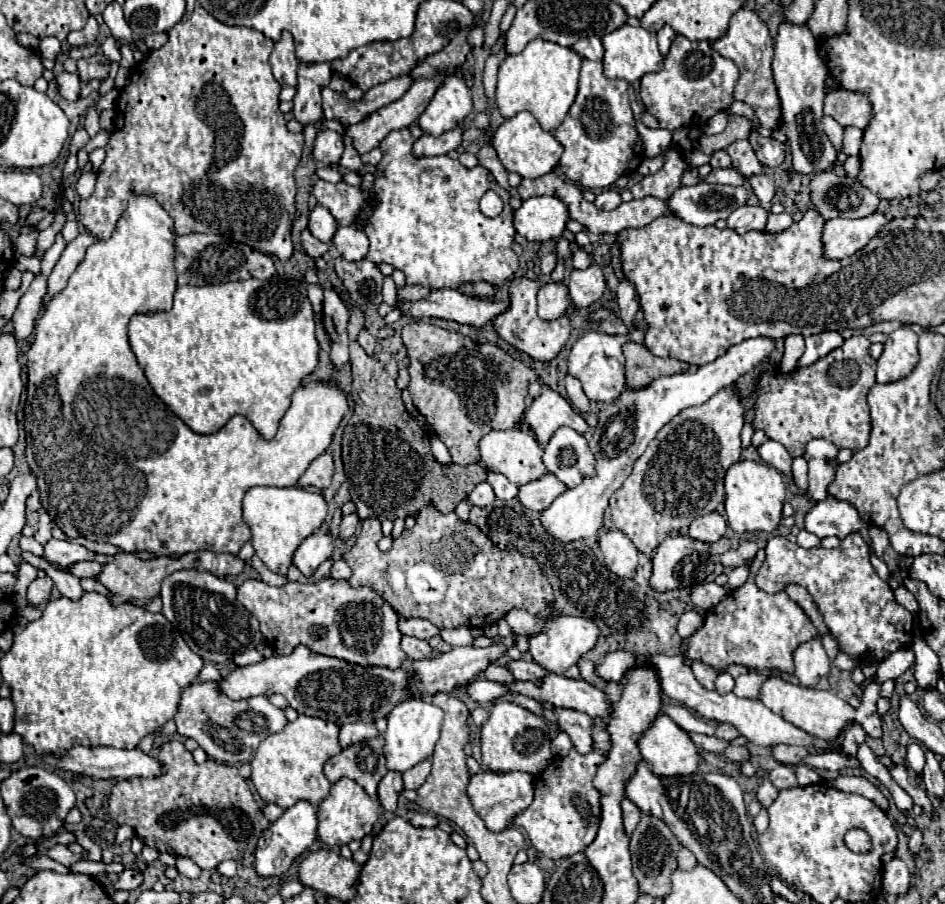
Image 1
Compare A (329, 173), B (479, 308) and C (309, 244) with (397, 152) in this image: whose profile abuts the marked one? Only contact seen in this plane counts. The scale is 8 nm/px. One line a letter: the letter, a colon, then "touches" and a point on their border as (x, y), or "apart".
A: apart
B: touches (446, 287)
C: apart

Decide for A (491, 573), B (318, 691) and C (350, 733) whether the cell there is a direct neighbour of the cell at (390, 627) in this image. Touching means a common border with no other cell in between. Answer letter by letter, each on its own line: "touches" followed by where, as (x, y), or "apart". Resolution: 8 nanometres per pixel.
A: touches (376, 593)
B: touches (339, 658)
C: apart

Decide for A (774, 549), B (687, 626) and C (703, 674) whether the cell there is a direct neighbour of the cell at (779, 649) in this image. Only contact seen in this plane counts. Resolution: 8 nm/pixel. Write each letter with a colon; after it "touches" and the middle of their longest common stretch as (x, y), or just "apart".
A: touches (756, 574)
B: touches (697, 629)
C: touches (707, 664)

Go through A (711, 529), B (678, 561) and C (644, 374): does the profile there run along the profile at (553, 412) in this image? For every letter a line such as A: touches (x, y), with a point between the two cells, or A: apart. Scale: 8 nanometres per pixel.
A: apart
B: apart
C: apart

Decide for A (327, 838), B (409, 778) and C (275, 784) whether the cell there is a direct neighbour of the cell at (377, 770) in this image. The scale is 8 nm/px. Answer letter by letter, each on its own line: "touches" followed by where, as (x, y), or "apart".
A: touches (358, 785)
B: apart
C: touches (325, 763)

